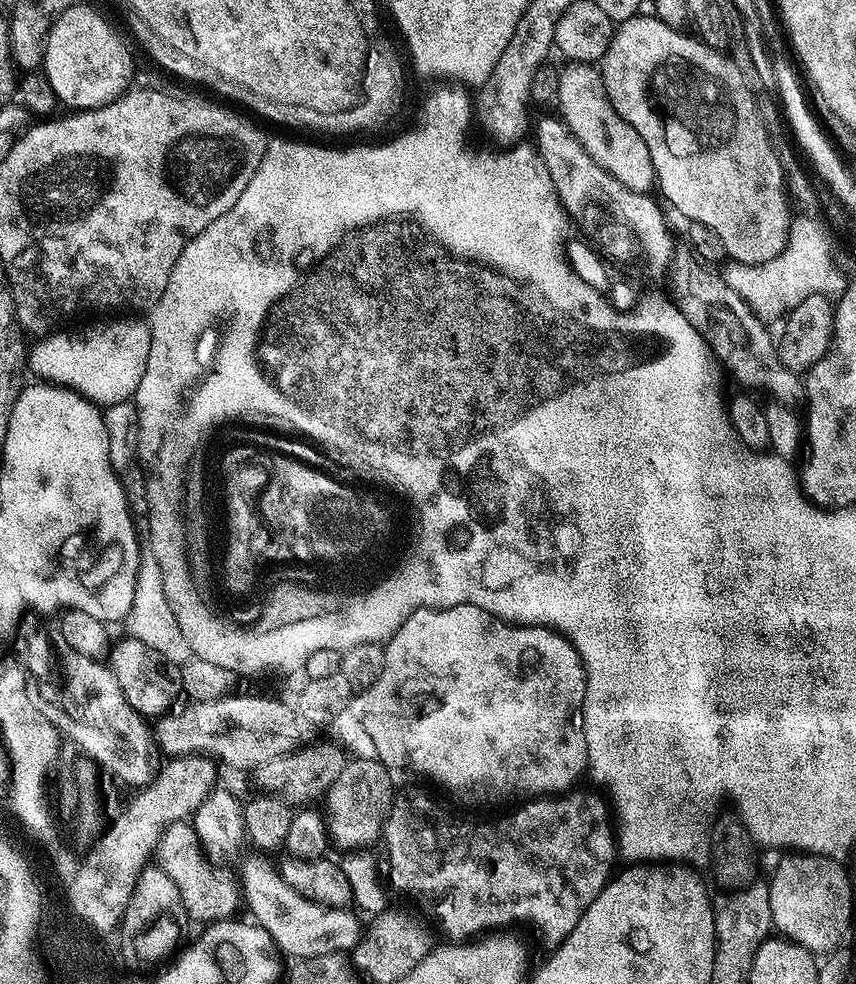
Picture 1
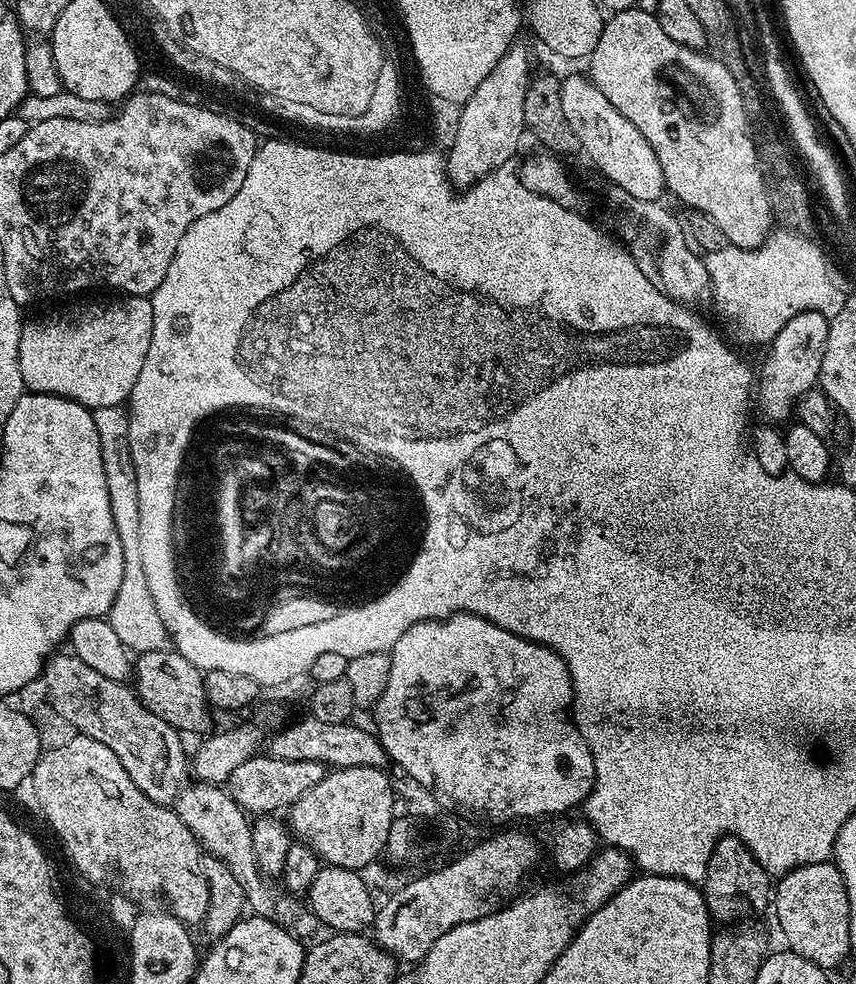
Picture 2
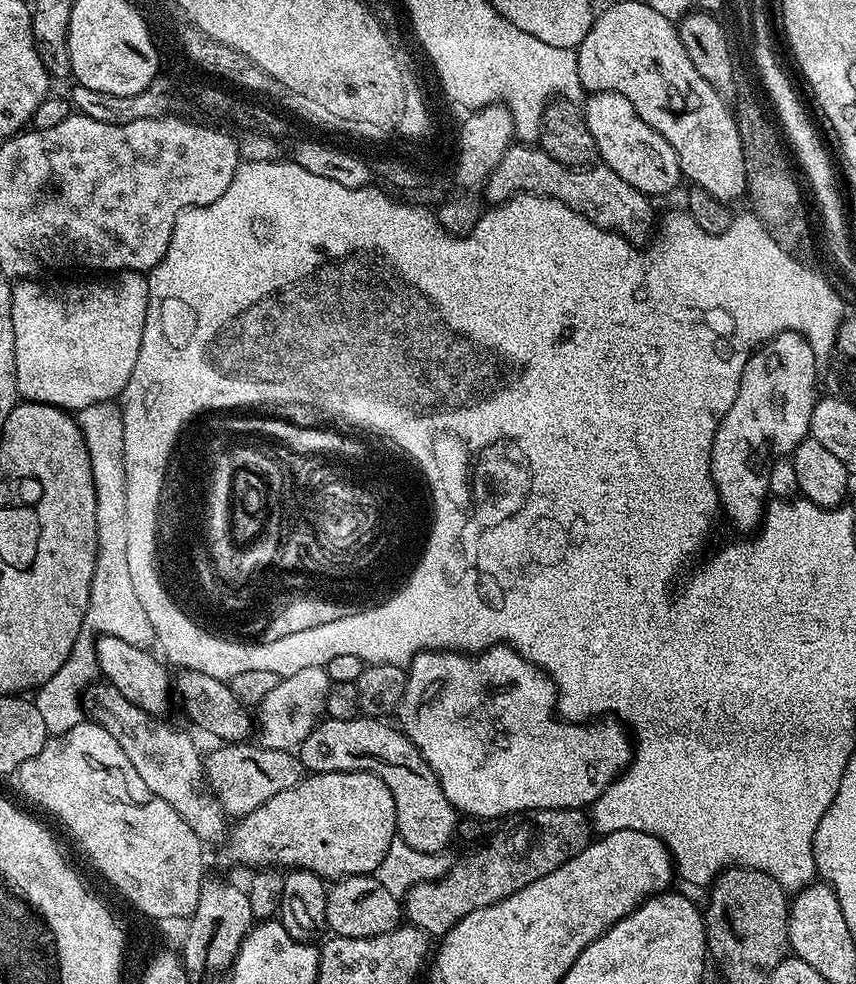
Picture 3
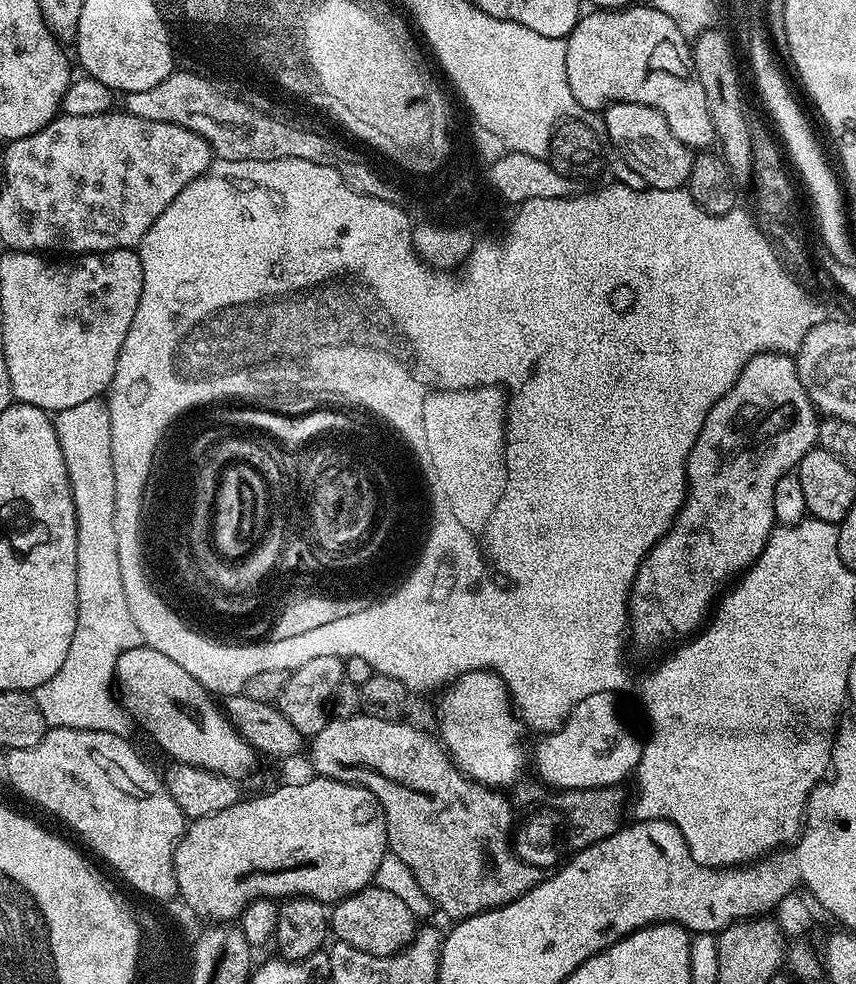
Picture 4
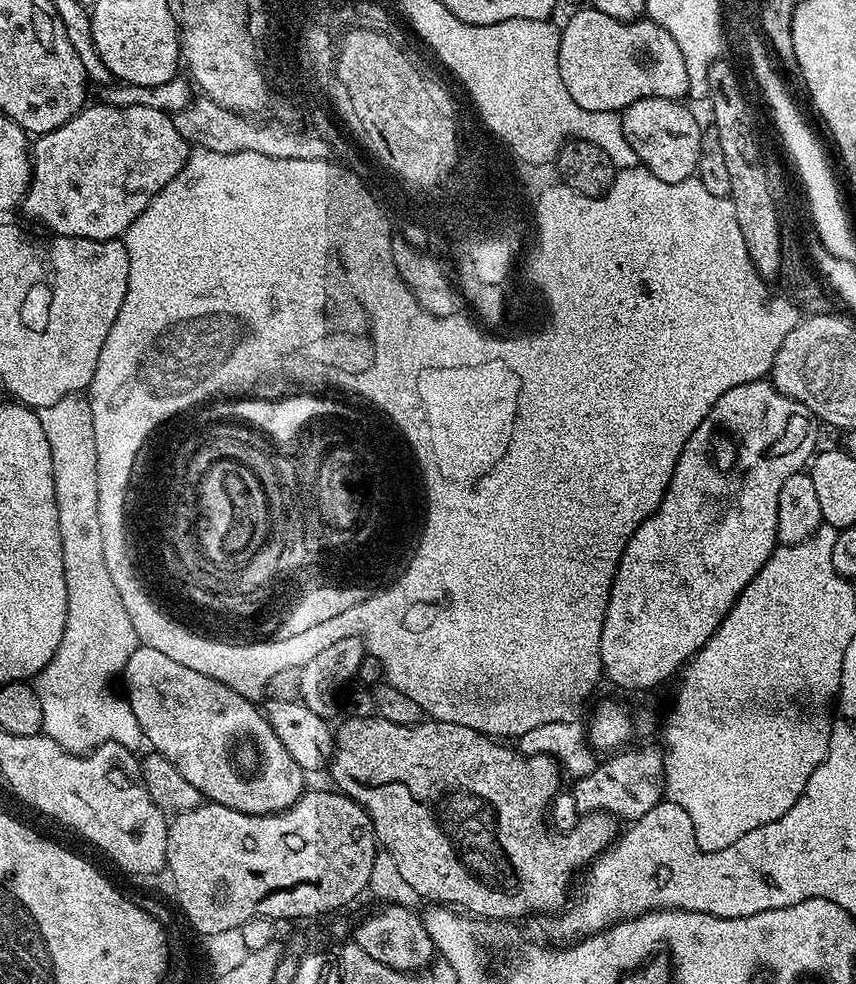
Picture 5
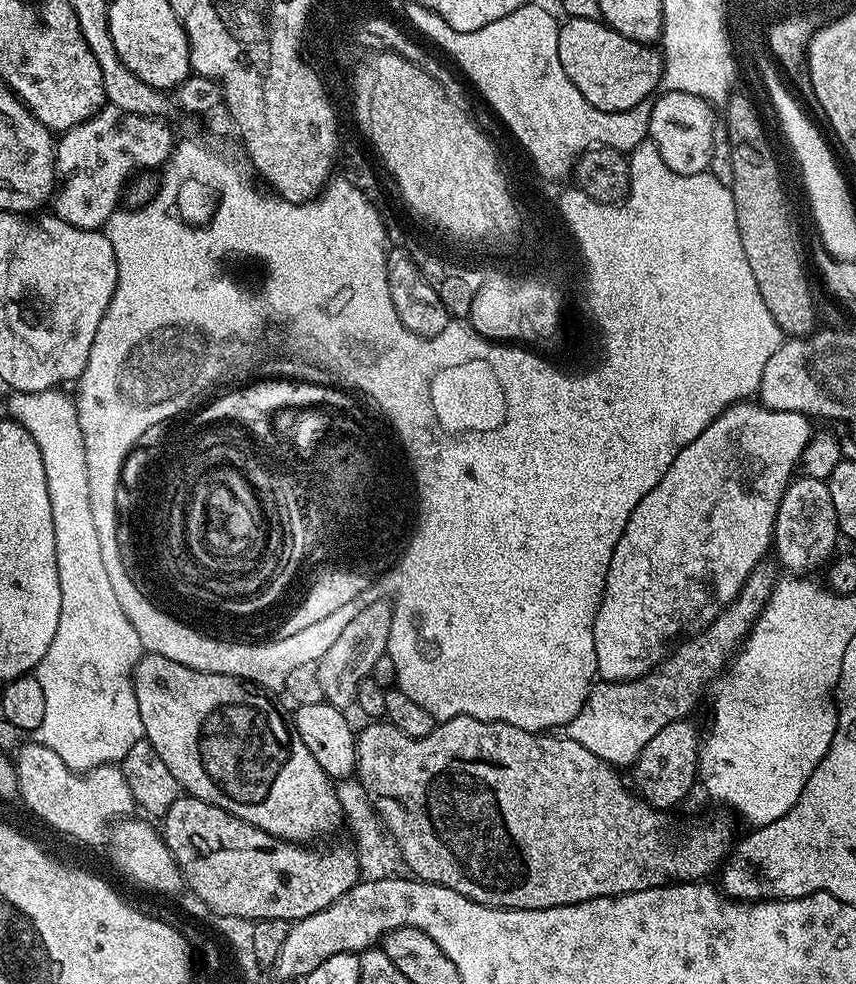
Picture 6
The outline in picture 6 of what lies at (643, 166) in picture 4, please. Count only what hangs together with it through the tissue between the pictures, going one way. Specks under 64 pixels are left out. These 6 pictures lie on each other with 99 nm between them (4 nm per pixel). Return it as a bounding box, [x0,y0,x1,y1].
[648,92,718,176]

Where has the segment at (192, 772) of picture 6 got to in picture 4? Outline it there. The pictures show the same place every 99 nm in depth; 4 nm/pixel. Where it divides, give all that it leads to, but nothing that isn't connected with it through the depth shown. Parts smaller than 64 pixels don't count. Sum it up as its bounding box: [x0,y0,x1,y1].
[114,646,258,782]

